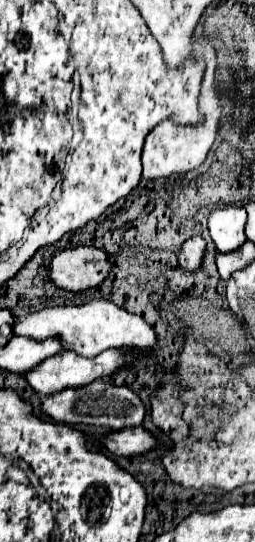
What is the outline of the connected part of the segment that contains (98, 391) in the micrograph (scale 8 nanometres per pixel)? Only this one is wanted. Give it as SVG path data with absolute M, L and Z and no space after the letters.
M96 380L78 388L64 388L52 396L40 396L40 410L44 416L62 424L90 424L90 426L108 426L112 430L140 426L144 420L142 400L126 386L112 386L102 380Z

